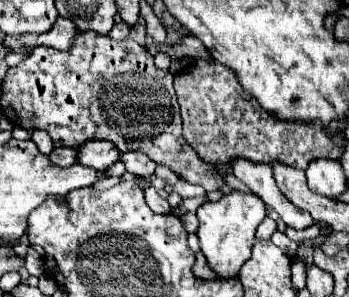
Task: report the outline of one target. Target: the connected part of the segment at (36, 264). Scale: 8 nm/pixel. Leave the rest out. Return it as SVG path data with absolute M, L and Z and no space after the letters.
M32 246L29 247L25 256L25 268L30 275L40 277L44 273L44 259Z

